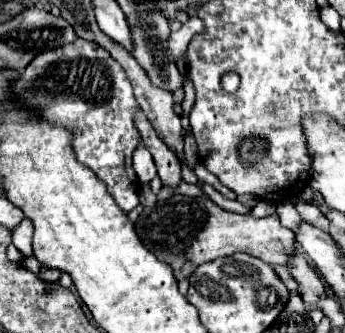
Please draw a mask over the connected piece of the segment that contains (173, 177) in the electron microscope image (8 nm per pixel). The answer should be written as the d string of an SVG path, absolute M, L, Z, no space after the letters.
M140 112L140 122L136 122L136 126L140 126L140 134L142 134L142 142L144 146L150 150L158 176L162 180L162 186L166 188L178 188L182 182L182 166L180 160L176 158L176 154L158 138L158 134L152 130L152 124L144 118L144 114Z

